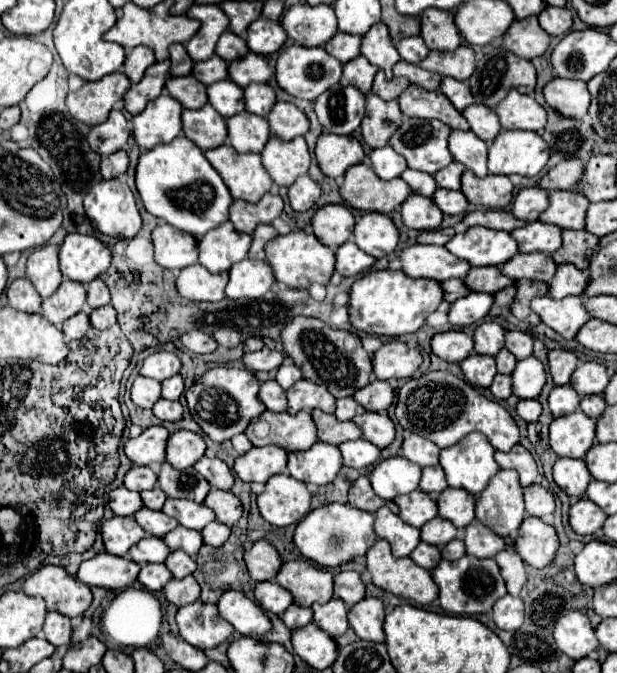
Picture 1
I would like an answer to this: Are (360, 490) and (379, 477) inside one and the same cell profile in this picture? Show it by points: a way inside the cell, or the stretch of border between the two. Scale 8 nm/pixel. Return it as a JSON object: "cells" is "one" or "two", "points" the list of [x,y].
{"cells":"two","points":[[367,476],[368,480],[370,481],[371,487],[374,489],[374,492],[378,496],[381,496],[384,500],[393,500]]}

